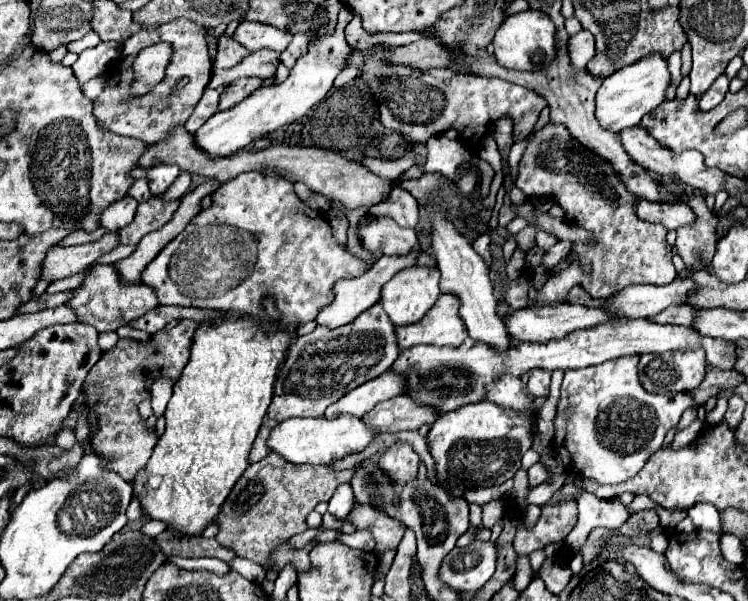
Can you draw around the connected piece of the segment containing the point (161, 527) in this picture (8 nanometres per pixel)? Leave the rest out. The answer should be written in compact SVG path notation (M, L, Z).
M151 520L142 526L140 531L142 534L146 534L152 537L156 537L158 534L166 530L167 524L161 521Z

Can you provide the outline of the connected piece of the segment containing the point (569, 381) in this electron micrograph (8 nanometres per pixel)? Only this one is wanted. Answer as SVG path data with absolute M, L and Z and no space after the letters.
M622 356L616 360L602 362L598 366L588 366L580 370L566 370L562 380L562 396L558 404L558 416L554 420L556 434L552 448L562 456L568 472L576 472L582 478L592 478L600 484L620 484L636 476L648 458L662 448L664 436L674 428L682 412L694 406L688 394L652 394L640 386L638 380L638 360L640 356Z

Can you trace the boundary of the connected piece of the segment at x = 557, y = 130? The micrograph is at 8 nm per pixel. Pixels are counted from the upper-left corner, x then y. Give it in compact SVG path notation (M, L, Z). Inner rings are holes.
M548 122L528 142L528 148L520 160L516 186L526 196L552 198L566 210L566 218L570 222L594 232L596 238L596 244L572 244L572 252L578 256L578 262L552 276L540 292L532 292L530 296L534 298L534 304L542 306L562 302L574 284L584 284L586 292L600 300L632 284L660 286L670 284L676 278L670 244L666 242L666 228L662 224L636 218L632 204L636 204L638 196L632 196L624 188L618 174L612 172L612 166L608 166L606 160L598 158L594 152L588 152L588 148L580 148L580 144L572 140L570 132L562 124ZM584 264L592 268L590 274L582 272L580 266Z

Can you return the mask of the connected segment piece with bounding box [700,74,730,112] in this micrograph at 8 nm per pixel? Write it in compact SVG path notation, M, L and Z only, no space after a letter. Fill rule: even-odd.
M724 74L724 76L720 76L708 90L706 90L706 94L700 98L700 108L704 110L704 112L708 112L708 110L712 110L712 108L716 108L722 100L724 100L724 96L726 96L726 92L728 92L728 76Z

